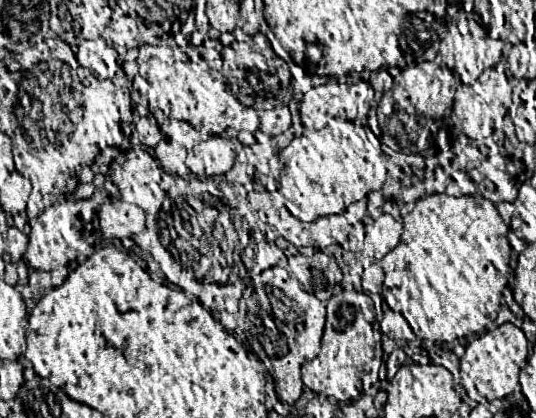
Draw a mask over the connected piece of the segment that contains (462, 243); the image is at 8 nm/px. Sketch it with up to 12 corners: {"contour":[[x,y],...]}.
{"contour":[[427,195],[381,261],[417,339],[497,319],[509,227],[487,199]]}

